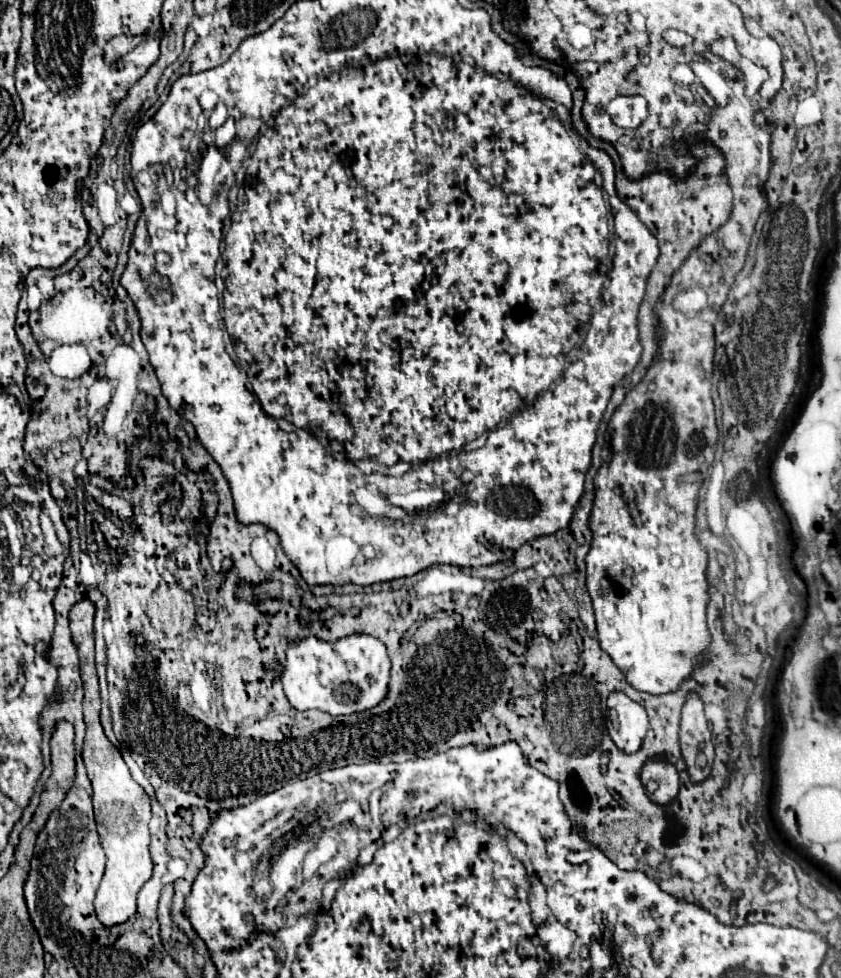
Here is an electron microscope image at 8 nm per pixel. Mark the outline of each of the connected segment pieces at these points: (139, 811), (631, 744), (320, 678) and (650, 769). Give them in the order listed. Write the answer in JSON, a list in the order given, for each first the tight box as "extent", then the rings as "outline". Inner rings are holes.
[{"extent":[69,600,153,928],"outline":[[[79,600],[69,612],[69,628],[79,648],[79,668],[83,676],[83,720],[87,724],[85,742],[83,742],[83,764],[87,768],[87,776],[93,786],[93,808],[97,832],[101,836],[101,844],[105,850],[107,866],[103,880],[95,894],[95,912],[99,922],[107,928],[129,920],[135,912],[135,898],[139,888],[151,878],[153,862],[149,858],[149,820],[151,820],[151,804],[149,796],[143,788],[133,782],[127,764],[123,762],[119,750],[107,740],[99,722],[99,684],[95,674],[95,640],[93,640],[93,616],[95,606],[89,600]]]},{"extent":[607,692,647,752],"outline":[[[611,692],[607,698],[607,730],[623,752],[637,752],[647,734],[647,712],[623,692]]]},{"extent":[275,634,391,716],"outline":[[[351,634],[333,642],[307,636],[287,642],[285,654],[277,658],[275,670],[293,708],[323,710],[331,716],[339,716],[373,708],[385,698],[391,660],[385,644],[369,634]]]},{"extent":[641,756,679,804],"outline":[[[653,756],[647,764],[643,764],[641,782],[647,784],[649,780],[659,782],[659,788],[649,796],[655,804],[669,804],[679,792],[679,774],[667,756]]]}]

